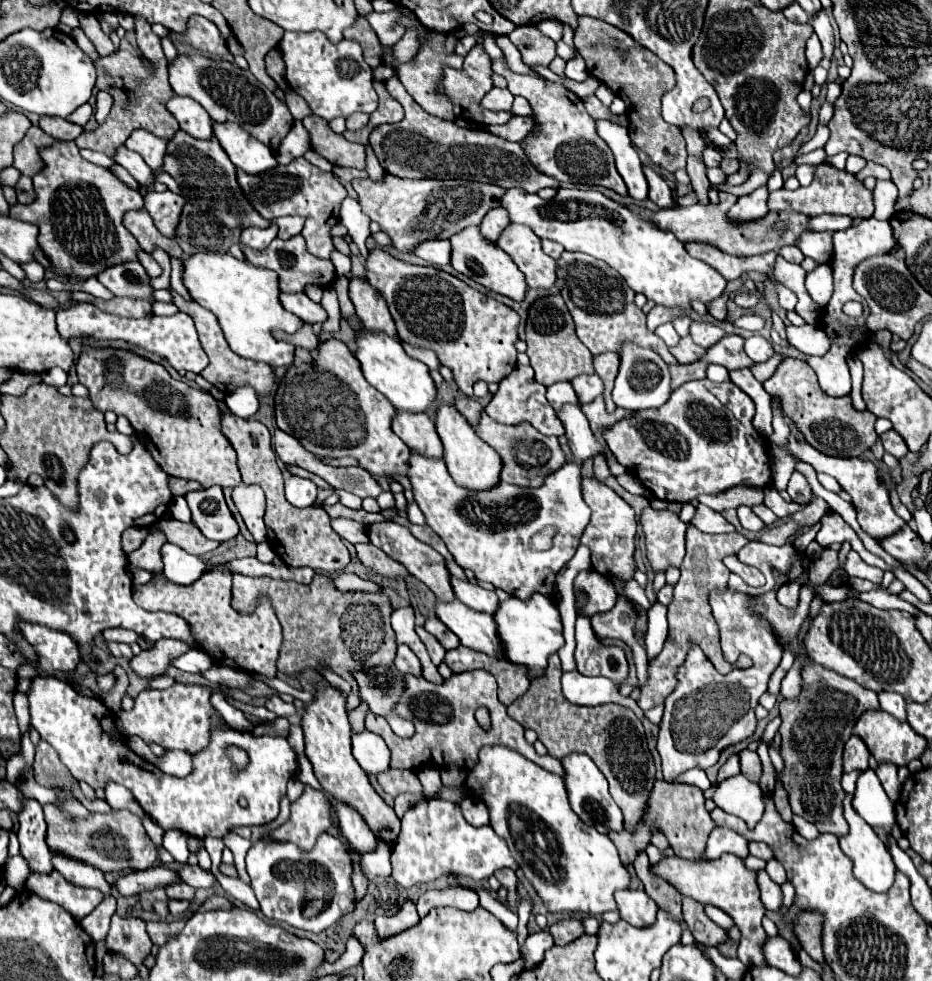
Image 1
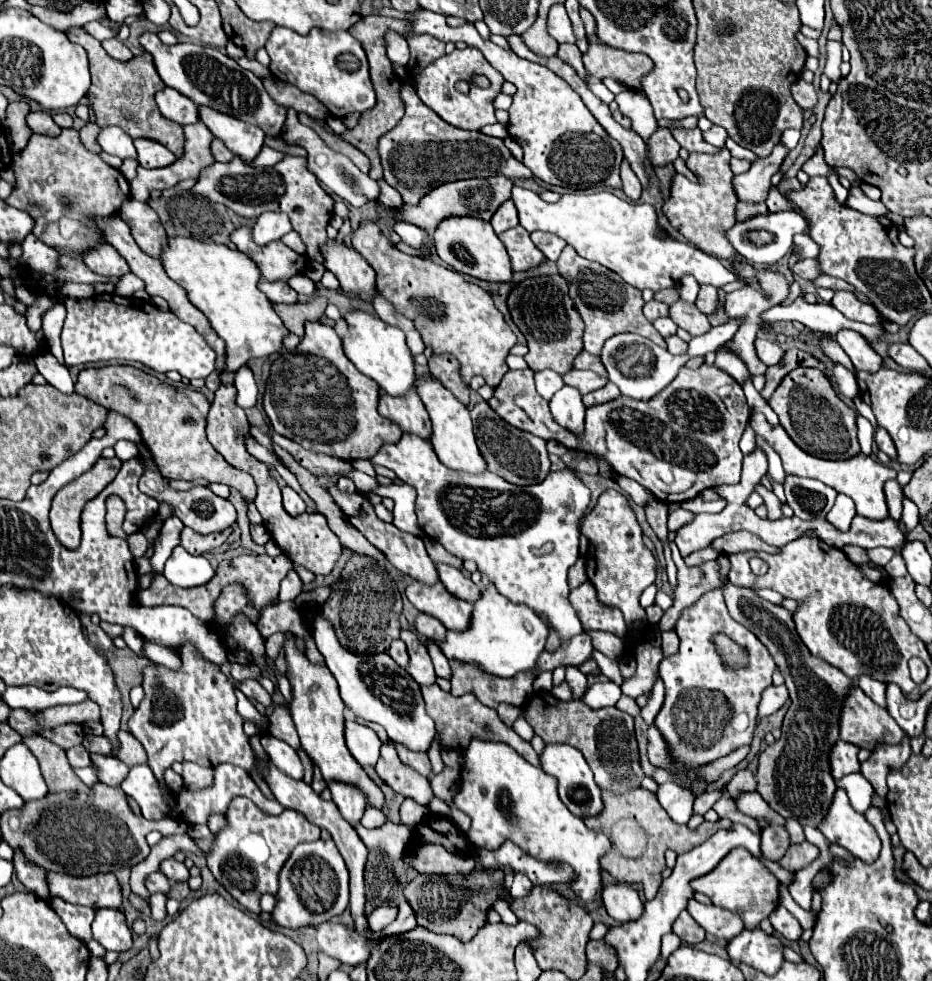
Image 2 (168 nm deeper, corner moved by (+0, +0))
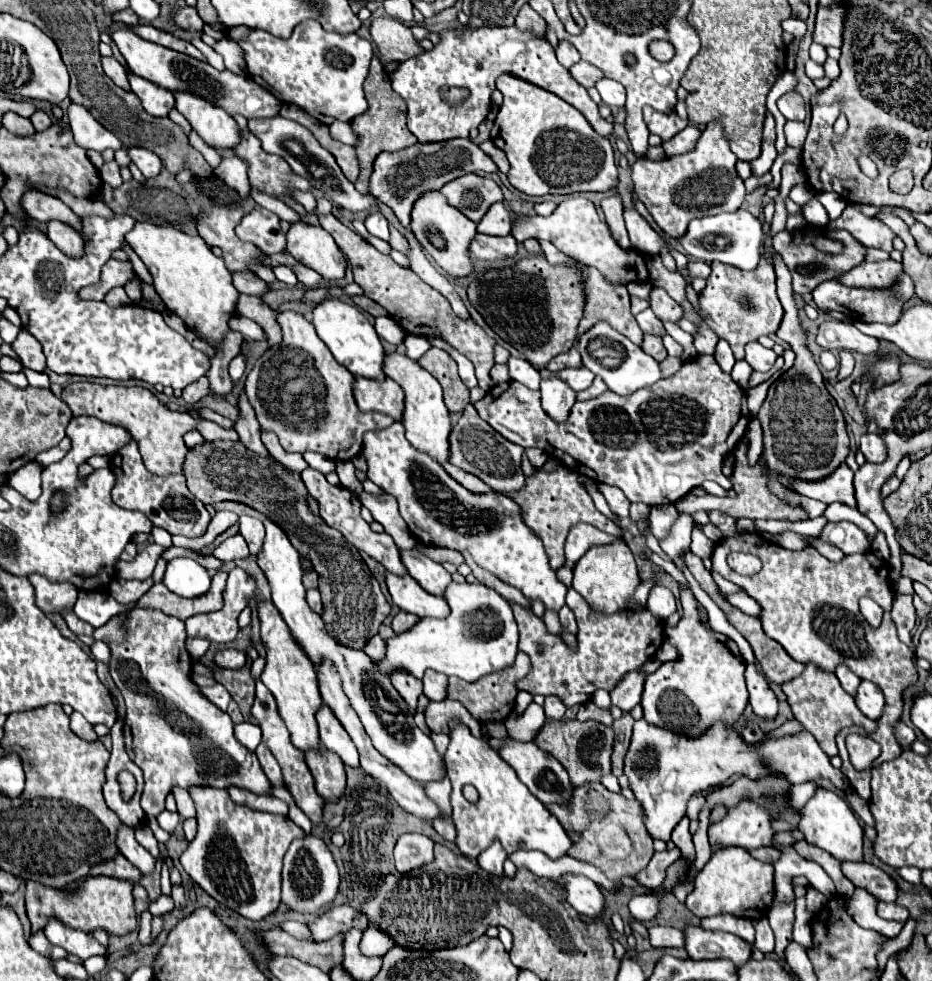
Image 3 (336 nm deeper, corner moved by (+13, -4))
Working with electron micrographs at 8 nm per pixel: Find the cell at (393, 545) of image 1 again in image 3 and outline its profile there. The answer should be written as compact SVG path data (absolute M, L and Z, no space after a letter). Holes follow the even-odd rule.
M306 468L306 470L302 472L302 480L304 480L304 484L306 484L310 496L318 502L320 518L324 518L324 522L326 522L328 526L340 530L342 536L344 536L352 546L356 546L358 550L366 552L366 554L372 556L374 560L378 560L388 572L398 574L398 576L406 574L406 568L404 568L404 564L402 564L402 560L400 560L400 550L398 550L398 546L394 544L392 536L386 534L386 532L382 532L382 534L372 532L372 528L368 526L368 522L360 516L362 504L360 504L360 500L358 500L358 496L356 496L354 492L350 492L350 490L346 490L346 488L342 488L342 486L332 486L332 484L328 484L326 478L324 478L324 474L320 474L320 472L314 470L314 468Z

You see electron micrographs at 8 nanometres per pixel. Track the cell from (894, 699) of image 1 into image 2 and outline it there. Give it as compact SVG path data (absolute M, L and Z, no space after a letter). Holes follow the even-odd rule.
M861 676L861 678L857 680L857 686L859 686L873 702L877 702L879 706L885 706L885 690L887 690L887 686L885 686L883 682L873 680L871 676Z

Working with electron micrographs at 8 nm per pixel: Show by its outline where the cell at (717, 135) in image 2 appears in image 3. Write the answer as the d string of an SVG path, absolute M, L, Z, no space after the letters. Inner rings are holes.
M688 124L682 132L678 132L672 140L664 140L662 148L666 152L666 156L678 156L678 154L686 154L696 146L696 140L700 136L700 130L692 124Z

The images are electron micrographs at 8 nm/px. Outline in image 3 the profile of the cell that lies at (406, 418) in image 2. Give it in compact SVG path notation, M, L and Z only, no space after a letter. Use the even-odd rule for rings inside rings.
M354 378L352 384L356 404L362 412L382 412L394 420L402 420L404 412L404 394L402 388L392 380L384 378L382 382L370 382L368 378Z

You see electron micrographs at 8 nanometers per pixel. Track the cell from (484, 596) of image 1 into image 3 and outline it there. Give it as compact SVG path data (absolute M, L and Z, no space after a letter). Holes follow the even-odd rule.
M400 550L402 564L406 566L408 574L430 594L442 596L446 586L452 582L452 576L442 568L442 564L430 560L420 550Z

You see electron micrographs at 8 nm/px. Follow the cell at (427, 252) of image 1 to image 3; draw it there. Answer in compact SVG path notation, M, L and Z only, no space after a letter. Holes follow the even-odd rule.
M372 212L372 214L368 214L368 218L364 220L364 224L366 224L366 230L368 230L372 236L376 236L376 238L380 238L380 240L388 240L388 238L390 238L388 220L384 218L382 212Z

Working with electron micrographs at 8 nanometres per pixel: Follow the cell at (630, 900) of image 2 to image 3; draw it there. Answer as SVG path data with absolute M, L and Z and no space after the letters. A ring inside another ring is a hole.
M564 874L562 886L566 890L566 902L576 912L590 916L590 918L600 916L600 912L604 908L604 896L592 880L582 878L582 876L574 876L574 874Z

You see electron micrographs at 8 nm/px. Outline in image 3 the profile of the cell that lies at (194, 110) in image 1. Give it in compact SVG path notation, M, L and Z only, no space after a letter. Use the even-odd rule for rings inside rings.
M128 72L128 80L130 80L130 86L132 86L132 92L140 98L144 110L150 114L150 116L168 116L168 112L174 108L174 94L146 78L140 78L132 72Z

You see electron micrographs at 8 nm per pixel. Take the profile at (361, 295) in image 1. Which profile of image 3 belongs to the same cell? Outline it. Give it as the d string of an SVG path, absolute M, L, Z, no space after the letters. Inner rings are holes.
M294 222L288 230L288 252L316 270L320 276L338 280L344 278L346 260L340 252L334 238L320 226L312 226L306 222Z

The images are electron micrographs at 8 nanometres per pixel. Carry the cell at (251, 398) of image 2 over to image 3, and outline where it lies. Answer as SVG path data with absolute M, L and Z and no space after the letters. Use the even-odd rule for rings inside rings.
M238 354L232 362L230 362L230 376L234 382L238 382L244 374L244 368L246 368L246 362L248 362L248 356L246 354Z

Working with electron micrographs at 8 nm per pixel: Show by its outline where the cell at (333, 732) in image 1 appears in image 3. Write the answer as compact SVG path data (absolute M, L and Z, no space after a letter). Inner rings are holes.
M258 600L256 610L258 610L258 618L260 618L262 644L266 646L266 666L262 670L260 680L274 694L274 698L278 702L278 712L280 712L282 720L286 722L286 728L292 736L292 744L296 748L300 748L302 752L306 752L310 748L318 748L320 738L318 738L318 724L316 724L314 714L320 708L322 698L318 692L314 664L306 658L306 652L298 646L298 642L294 642L290 628L286 626L286 622L282 620L280 612L276 610L276 606L272 602Z

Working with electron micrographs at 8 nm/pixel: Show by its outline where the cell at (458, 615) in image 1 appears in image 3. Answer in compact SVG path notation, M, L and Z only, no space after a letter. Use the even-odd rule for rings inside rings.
M386 572L386 584L388 584L388 590L390 590L390 596L392 596L394 604L404 612L410 612L418 618L426 618L426 616L446 618L450 614L450 608L444 602L444 598L428 594L408 574L396 576L396 574Z

